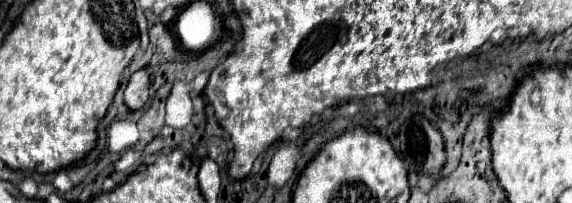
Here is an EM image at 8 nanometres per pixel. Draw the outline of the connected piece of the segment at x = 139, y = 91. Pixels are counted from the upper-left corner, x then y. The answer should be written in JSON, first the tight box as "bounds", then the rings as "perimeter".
{"bounds":[125,68,151,110],"perimeter":[[[145,68],[135,72],[125,88],[125,104],[131,110],[139,110],[149,100],[149,86],[151,86],[151,74]]]}

